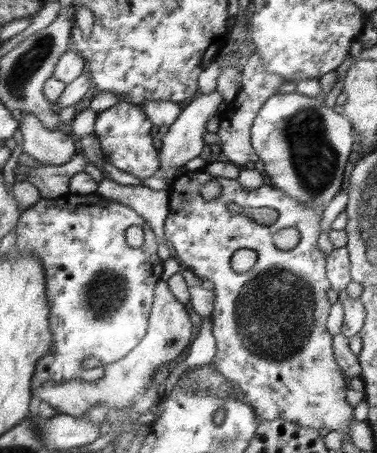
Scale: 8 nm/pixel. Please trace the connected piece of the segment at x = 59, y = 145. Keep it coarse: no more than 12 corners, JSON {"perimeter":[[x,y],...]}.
{"perimeter":[[25,111],[22,153],[45,165],[76,155],[70,135]]}

